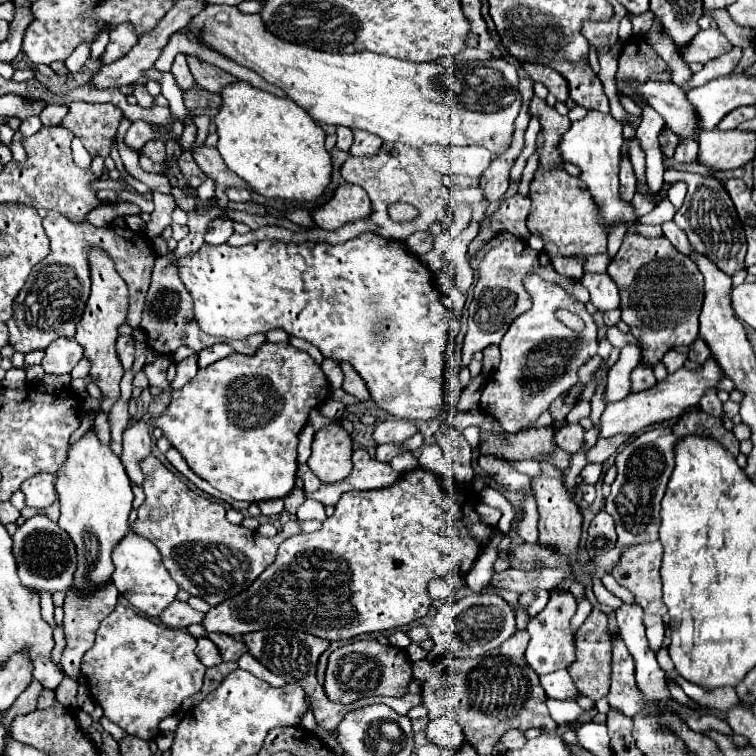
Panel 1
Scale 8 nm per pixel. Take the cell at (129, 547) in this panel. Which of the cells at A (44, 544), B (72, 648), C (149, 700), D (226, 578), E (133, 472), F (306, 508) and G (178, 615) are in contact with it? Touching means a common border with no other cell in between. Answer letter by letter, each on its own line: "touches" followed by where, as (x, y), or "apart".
A: apart
B: touches (115, 587)
C: touches (139, 612)
D: touches (160, 555)
E: apart
F: apart
G: touches (166, 606)

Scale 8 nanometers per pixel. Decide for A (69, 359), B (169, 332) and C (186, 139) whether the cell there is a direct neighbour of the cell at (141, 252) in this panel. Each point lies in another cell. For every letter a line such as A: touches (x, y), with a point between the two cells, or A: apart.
A: touches (57, 338)
B: touches (147, 291)
C: apart

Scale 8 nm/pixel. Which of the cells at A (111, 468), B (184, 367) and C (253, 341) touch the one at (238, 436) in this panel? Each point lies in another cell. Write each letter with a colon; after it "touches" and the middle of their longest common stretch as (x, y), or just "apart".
A: apart
B: touches (186, 382)
C: touches (250, 354)

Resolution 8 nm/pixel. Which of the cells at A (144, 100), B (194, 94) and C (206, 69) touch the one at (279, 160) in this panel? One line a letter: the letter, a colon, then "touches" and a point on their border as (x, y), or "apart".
A: apart
B: touches (222, 100)
C: touches (227, 85)

